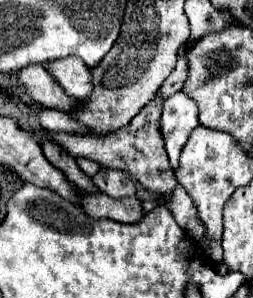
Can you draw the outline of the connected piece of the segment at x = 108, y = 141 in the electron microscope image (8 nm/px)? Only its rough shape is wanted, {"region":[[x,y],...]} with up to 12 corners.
{"region":[[151,100],[109,136],[53,134],[69,154],[131,174],[171,200],[173,176]]}

